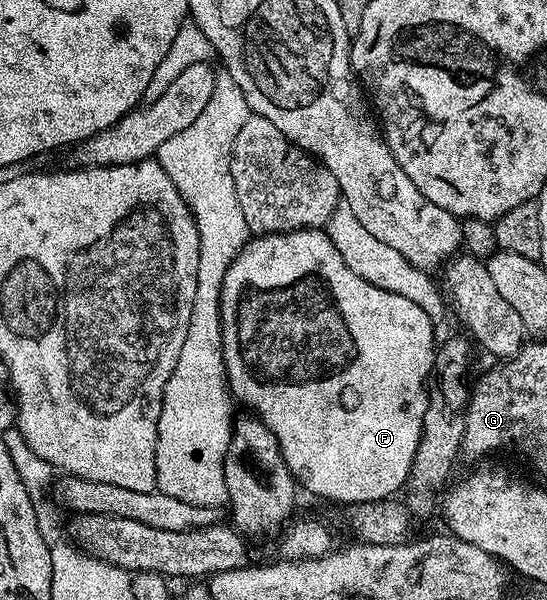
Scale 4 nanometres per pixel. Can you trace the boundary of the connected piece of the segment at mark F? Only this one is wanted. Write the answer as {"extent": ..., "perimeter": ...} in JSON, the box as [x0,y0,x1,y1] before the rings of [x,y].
{"extent":[220,228,436,506],"perimeter":[[[301,228],[295,232],[258,234],[242,247],[240,254],[232,262],[232,266],[228,266],[228,274],[224,274],[224,286],[220,290],[220,318],[222,319],[222,361],[226,364],[226,378],[231,397],[237,403],[239,400],[246,407],[243,409],[249,410],[253,415],[257,416],[262,421],[262,425],[273,434],[274,443],[277,444],[279,452],[282,453],[282,460],[286,463],[286,469],[290,471],[295,481],[301,487],[303,484],[312,495],[323,496],[326,500],[335,500],[339,506],[345,506],[348,504],[359,504],[360,502],[372,502],[373,500],[389,500],[395,495],[394,491],[398,487],[399,491],[405,485],[412,470],[412,458],[416,458],[416,446],[420,446],[420,434],[422,433],[426,397],[428,395],[428,377],[436,351],[432,322],[428,318],[428,314],[424,314],[424,310],[420,306],[416,306],[416,302],[408,302],[408,298],[400,298],[388,290],[380,290],[376,286],[372,286],[372,282],[364,282],[364,278],[360,278],[356,274],[352,274],[352,270],[348,270],[344,258],[340,258],[337,243],[331,240],[325,231],[317,228]]]}

